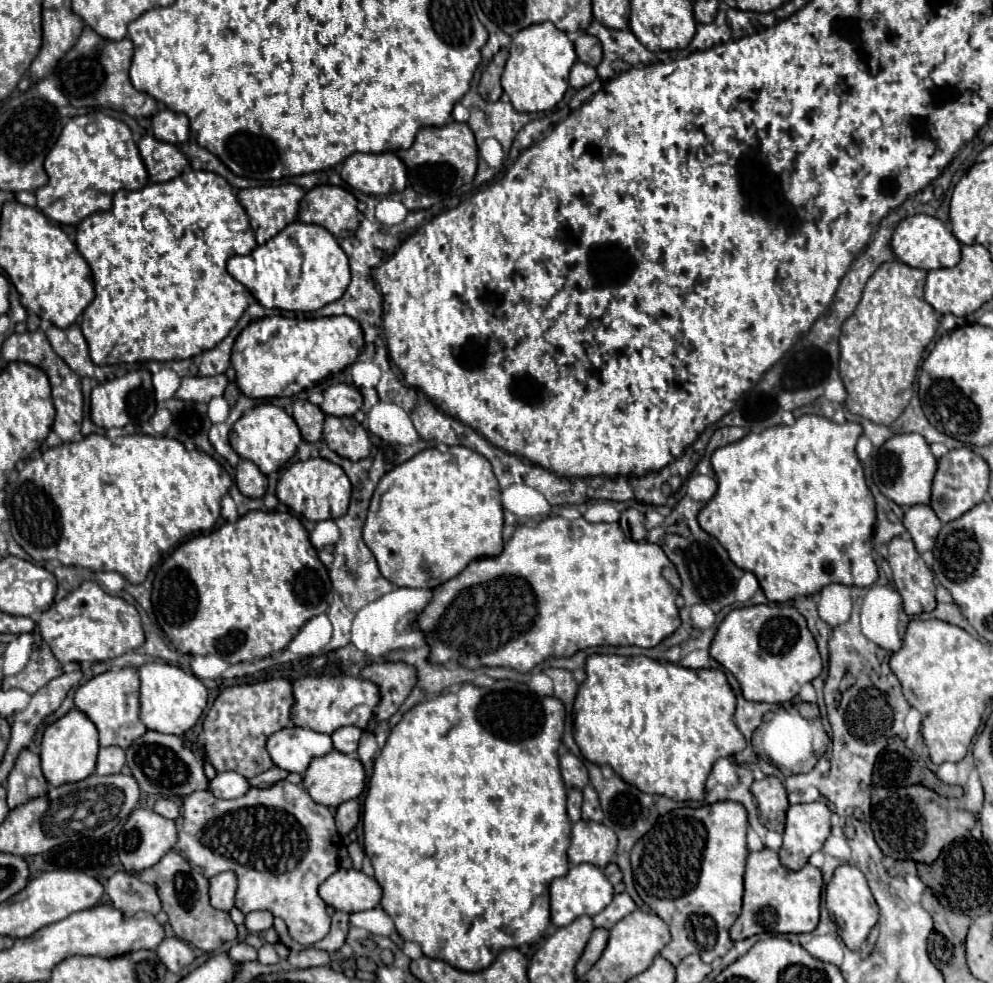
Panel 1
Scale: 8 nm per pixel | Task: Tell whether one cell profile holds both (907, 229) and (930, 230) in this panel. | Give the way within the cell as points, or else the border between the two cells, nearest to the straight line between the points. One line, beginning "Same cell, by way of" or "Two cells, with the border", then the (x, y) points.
Same cell, by way of (918, 232)

